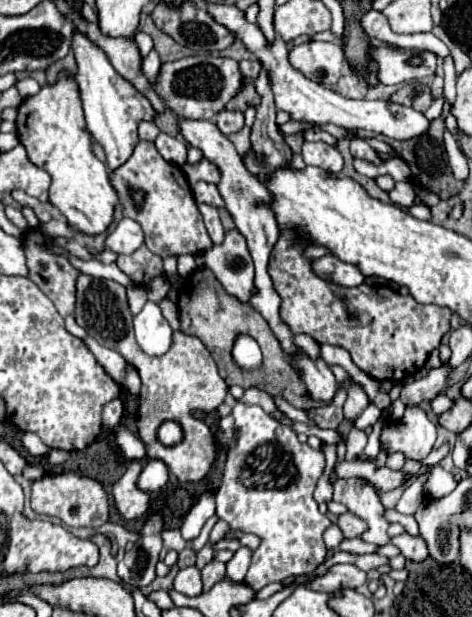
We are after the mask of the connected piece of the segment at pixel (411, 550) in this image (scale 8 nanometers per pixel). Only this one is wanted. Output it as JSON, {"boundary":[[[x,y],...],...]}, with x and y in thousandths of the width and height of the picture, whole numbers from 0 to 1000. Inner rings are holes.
{"boundary":[[[854,864],[831,874],[833,882],[847,890],[850,898],[864,906],[864,909],[898,909],[898,906],[907,903],[903,880],[898,880],[898,874],[894,874],[890,867],[886,867],[886,870],[873,870],[873,867]]]}

